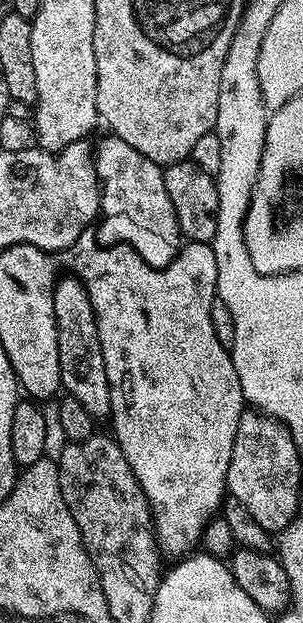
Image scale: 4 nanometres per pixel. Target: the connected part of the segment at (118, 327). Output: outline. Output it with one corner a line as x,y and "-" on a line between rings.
89,227
86,231
82,231
82,235
78,235
78,239
74,239
71,249
63,250
68,257
66,269
71,276
84,284
90,295
90,303
94,307
94,315
98,323
98,339
102,343
102,359
106,359
106,379
110,387
110,407
112,408
110,426
112,425
113,429
111,432
117,444
120,445
131,471
141,484
148,505
152,508
152,529
156,533
156,543
161,554
165,558
180,559
197,548
206,523
221,512
221,504
226,496
228,484
230,455
234,447
234,439
238,435
238,419
246,411
242,383
238,371
234,371
229,346
218,343
218,335
214,335
212,305
218,300
216,296
218,263
214,259
214,251
207,253
198,247
184,247
166,268
155,269
150,267
150,263
146,263
142,255
138,255
138,251
134,251
130,245
111,244
96,246
95,228

